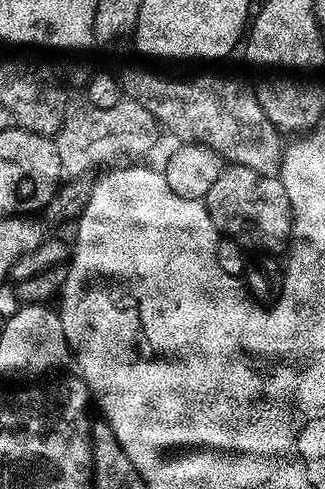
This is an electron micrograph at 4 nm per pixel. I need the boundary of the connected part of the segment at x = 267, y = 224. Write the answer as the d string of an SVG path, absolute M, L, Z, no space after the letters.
M227 164L204 200L214 228L222 237L232 238L247 251L259 249L257 252L262 255L278 255L287 248L292 231L292 207L288 203L288 191L284 191L277 176L260 175L252 167Z

